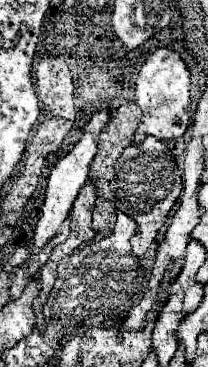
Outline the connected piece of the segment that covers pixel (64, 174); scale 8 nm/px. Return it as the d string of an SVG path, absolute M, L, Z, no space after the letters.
M105 109L97 111L91 121L87 123L85 131L83 131L83 137L79 139L79 143L73 147L73 151L69 155L65 155L49 173L49 179L47 179L47 189L45 189L45 201L43 201L43 207L41 207L41 217L37 221L37 227L35 227L35 233L33 233L33 241L31 241L31 255L39 253L39 249L51 239L55 237L59 231L61 231L61 225L63 221L67 219L71 207L73 207L73 201L79 193L79 189L87 183L87 177L89 177L89 165L97 153L97 139L99 139L99 133L101 129L107 125L109 121L109 113Z

